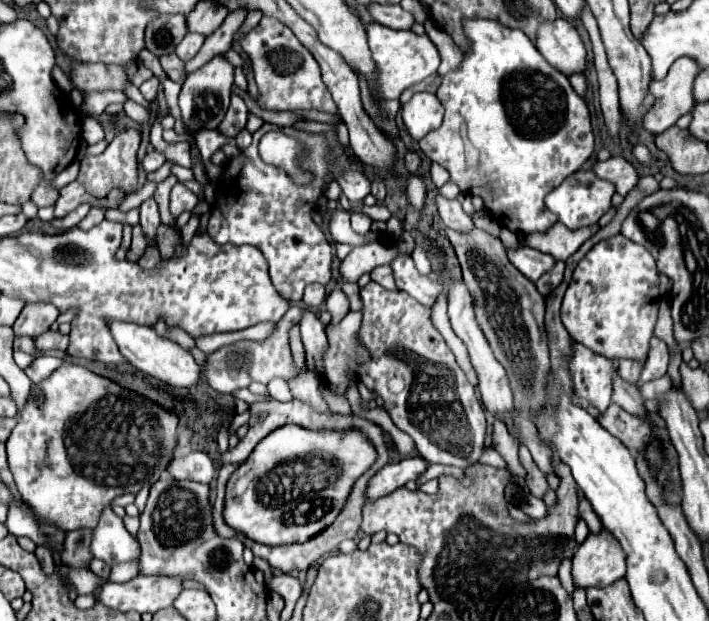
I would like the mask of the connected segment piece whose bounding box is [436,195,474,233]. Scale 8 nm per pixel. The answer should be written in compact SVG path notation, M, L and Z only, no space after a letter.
M438 195L436 201L438 201L440 217L448 229L458 231L458 233L470 233L474 229L472 219L462 211L462 205L456 199L450 201L450 199L444 199L442 195Z

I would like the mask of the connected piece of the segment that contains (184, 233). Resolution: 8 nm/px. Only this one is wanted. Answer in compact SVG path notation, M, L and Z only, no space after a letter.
M192 213L188 223L181 229L181 239L183 243L189 243L199 227L200 219Z

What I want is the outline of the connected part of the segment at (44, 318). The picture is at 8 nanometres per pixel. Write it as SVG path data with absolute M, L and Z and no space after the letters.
M32 303L32 305L24 305L20 317L14 323L14 333L26 335L36 339L38 335L42 335L44 331L50 329L50 325L56 321L56 317L60 315L60 311L50 305L50 303Z

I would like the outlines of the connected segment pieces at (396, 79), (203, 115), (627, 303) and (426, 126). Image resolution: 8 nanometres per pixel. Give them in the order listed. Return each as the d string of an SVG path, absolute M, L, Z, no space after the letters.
M370 23L370 27L366 29L366 35L368 35L372 59L376 61L378 69L380 69L378 93L384 99L400 99L402 91L424 81L426 77L434 75L440 65L440 53L436 49L436 45L432 45L428 35L416 35L412 31L402 31L402 29L396 31L396 29L384 27L380 23Z
M224 55L212 57L206 65L202 65L200 69L192 71L186 77L178 103L180 103L182 119L184 119L184 125L186 125L190 137L194 137L194 133L200 129L216 129L220 125L220 121L224 119L224 115L230 107L232 83L234 83L234 65Z
M614 235L610 239L600 241L594 245L588 255L578 263L574 269L572 281L564 293L562 301L562 323L576 343L586 345L594 353L602 357L616 357L616 359L636 359L646 361L650 339L654 335L654 325L658 319L658 269L654 257L634 241L626 239L624 235Z
M416 93L406 105L402 105L402 119L408 133L420 141L430 129L438 127L444 117L444 107L432 93Z

